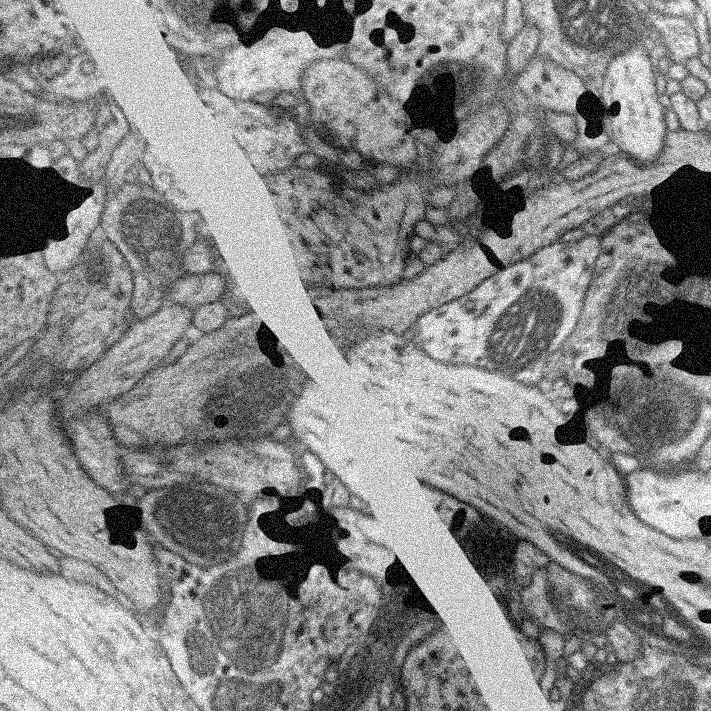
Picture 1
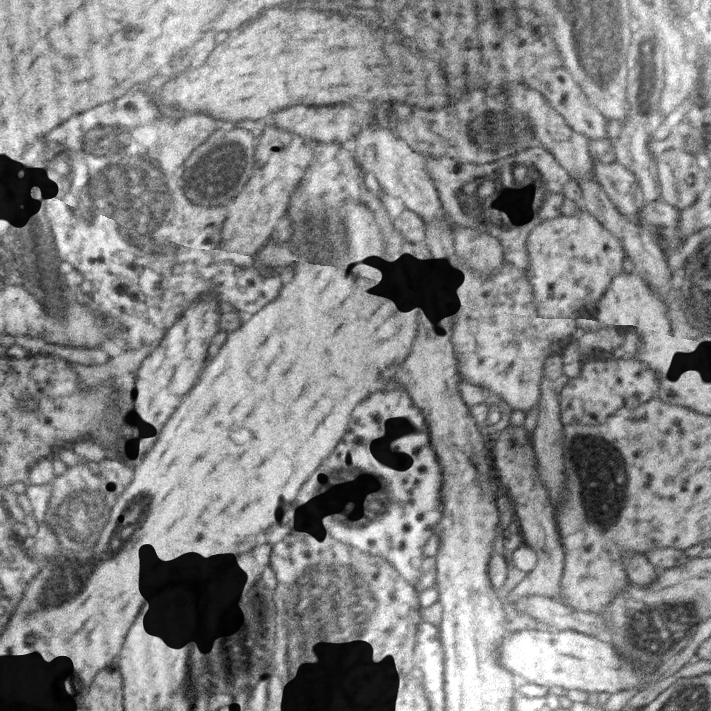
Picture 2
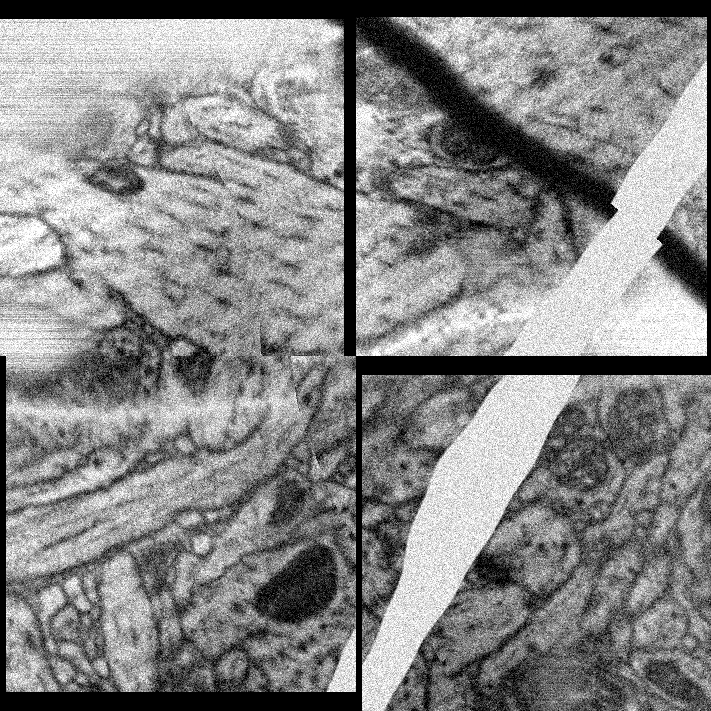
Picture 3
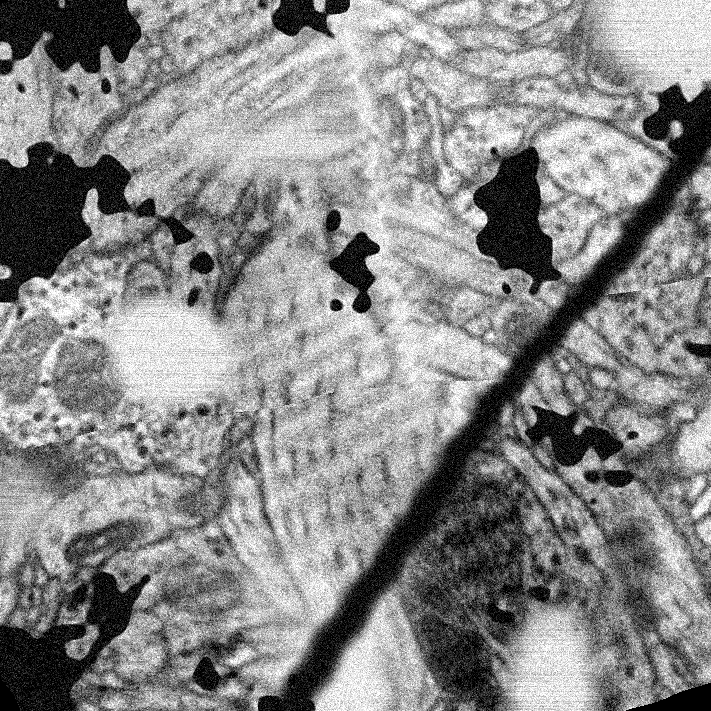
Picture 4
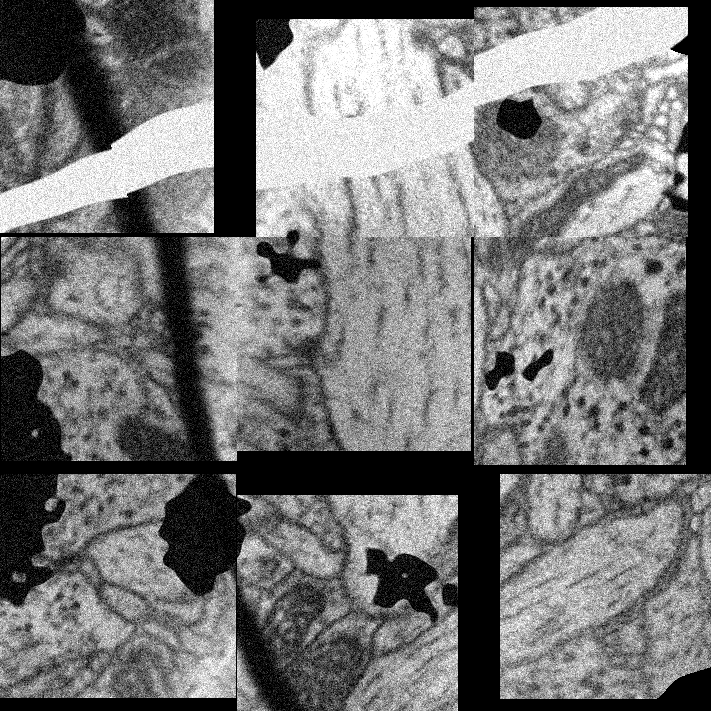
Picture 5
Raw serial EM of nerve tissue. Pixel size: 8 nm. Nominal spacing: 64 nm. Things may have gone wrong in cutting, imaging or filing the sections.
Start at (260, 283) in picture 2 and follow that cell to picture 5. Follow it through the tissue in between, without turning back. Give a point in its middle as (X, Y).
(617, 343)

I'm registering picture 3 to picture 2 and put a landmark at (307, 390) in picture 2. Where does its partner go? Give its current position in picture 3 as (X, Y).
(264, 258)

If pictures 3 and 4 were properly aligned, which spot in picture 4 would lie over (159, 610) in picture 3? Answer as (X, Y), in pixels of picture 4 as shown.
(682, 412)

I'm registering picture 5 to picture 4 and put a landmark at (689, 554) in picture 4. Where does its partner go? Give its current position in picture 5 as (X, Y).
(9, 167)

